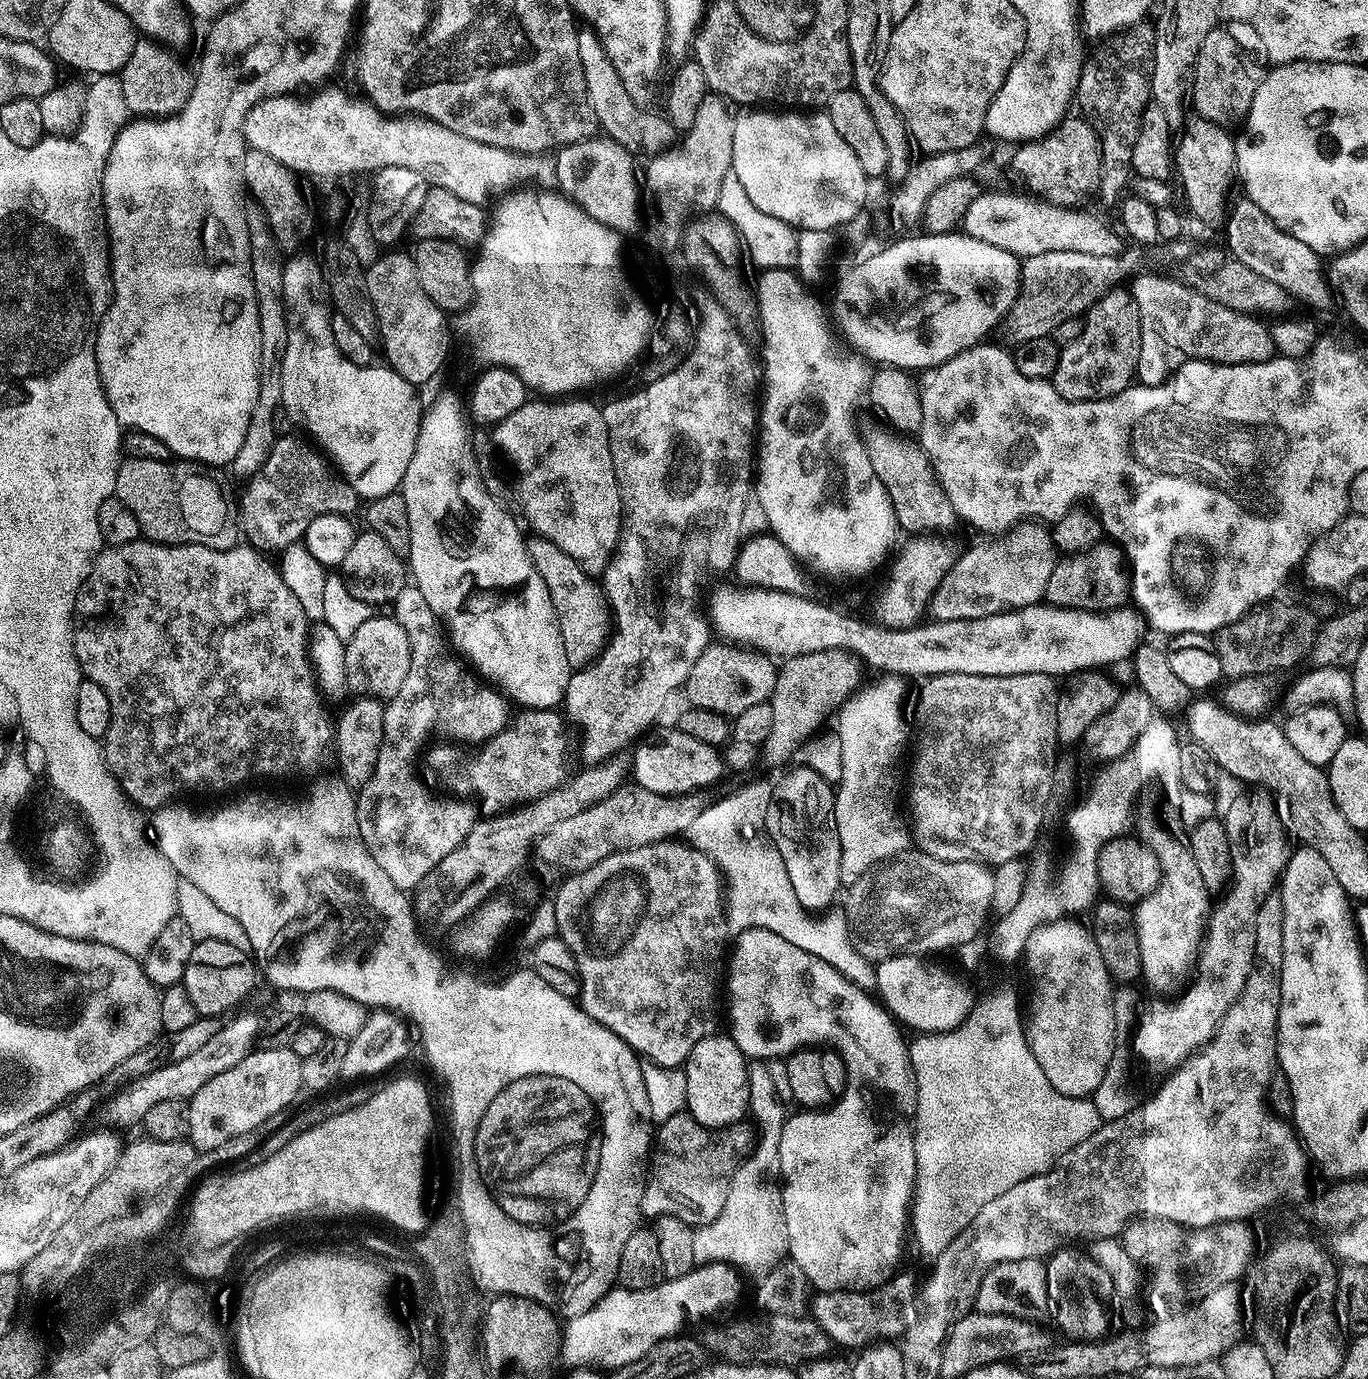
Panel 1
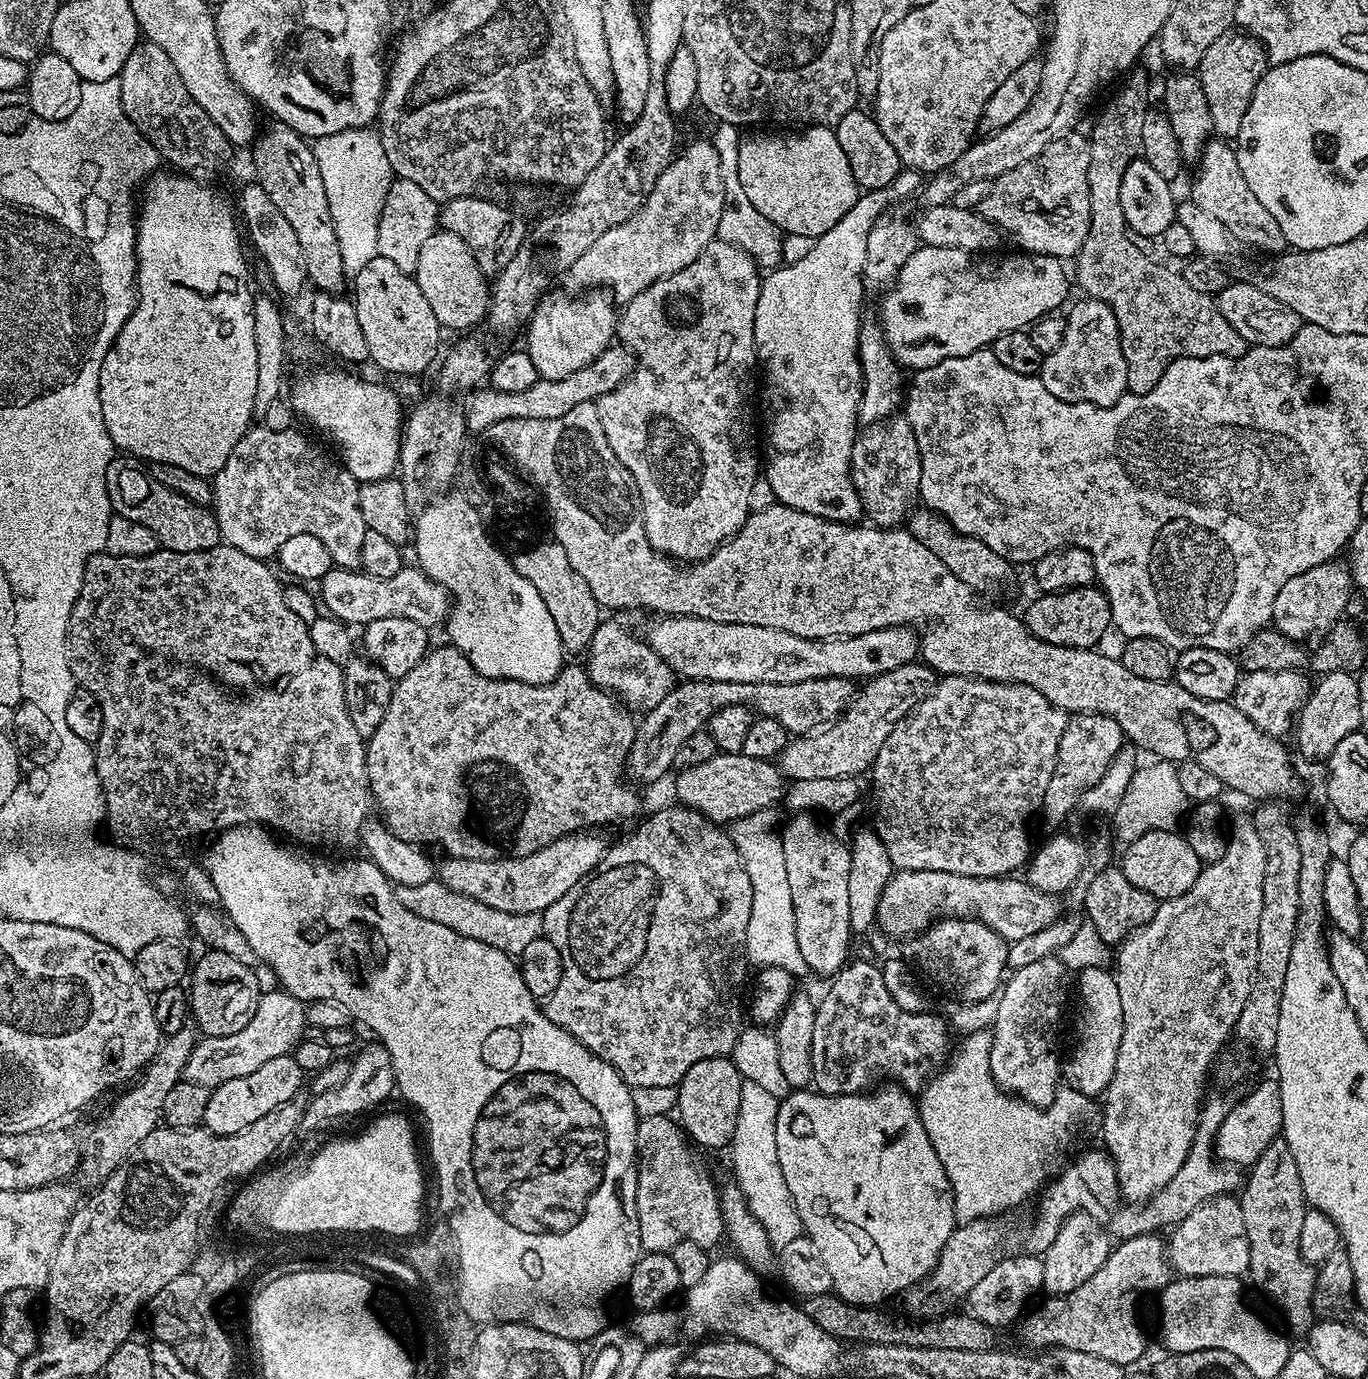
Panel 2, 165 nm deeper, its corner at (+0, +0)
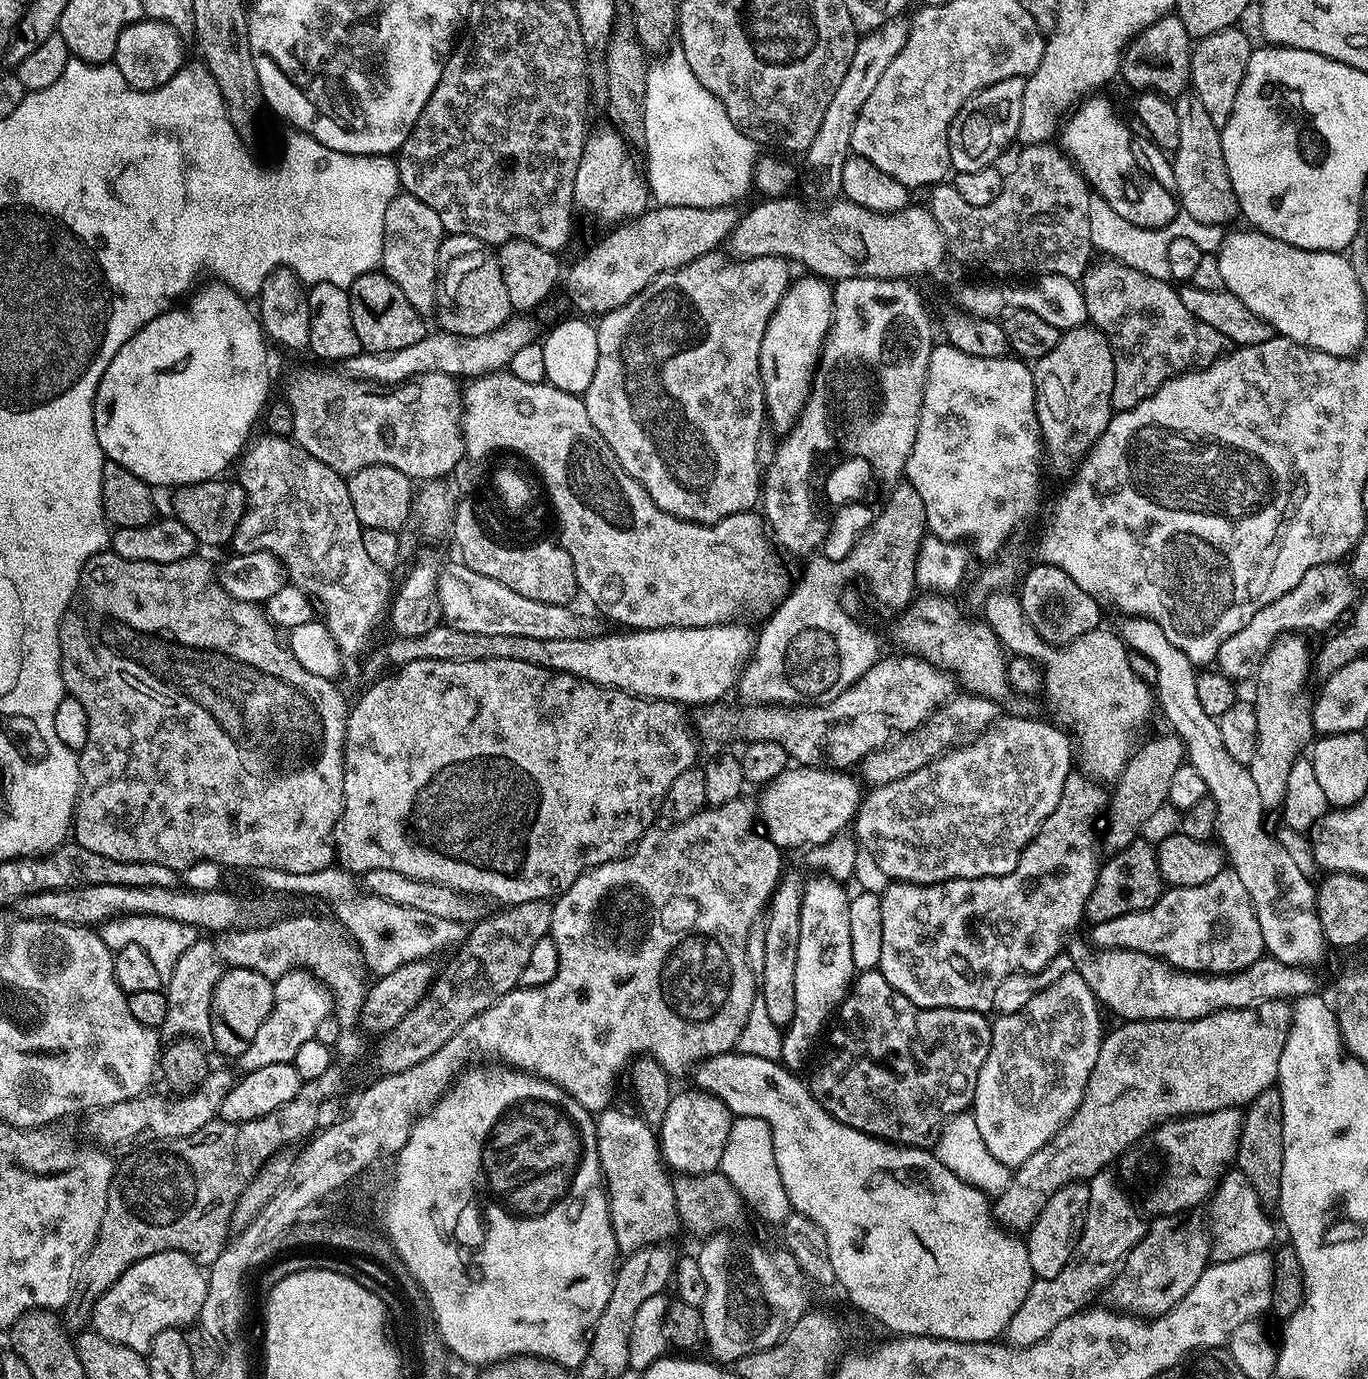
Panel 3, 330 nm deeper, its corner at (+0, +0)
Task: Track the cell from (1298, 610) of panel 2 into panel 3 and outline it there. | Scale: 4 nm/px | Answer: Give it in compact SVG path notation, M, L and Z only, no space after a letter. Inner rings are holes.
M1283 634L1273 640L1260 669L1256 671L1256 749L1254 758L1247 764L1250 778L1258 785L1258 798L1262 798L1265 809L1279 809L1284 802L1284 795L1290 782L1290 774L1296 761L1301 759L1300 752L1309 747L1314 740L1312 727L1311 695L1304 693L1308 684L1308 667L1313 667L1314 656L1308 653L1308 644L1300 634Z

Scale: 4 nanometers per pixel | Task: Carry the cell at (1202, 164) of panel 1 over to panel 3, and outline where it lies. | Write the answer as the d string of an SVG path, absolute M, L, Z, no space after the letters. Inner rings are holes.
M1169 14L1142 30L1124 50L1122 80L1135 90L1156 92L1159 96L1175 98L1189 91L1192 79L1192 50L1194 40L1182 26L1179 16Z

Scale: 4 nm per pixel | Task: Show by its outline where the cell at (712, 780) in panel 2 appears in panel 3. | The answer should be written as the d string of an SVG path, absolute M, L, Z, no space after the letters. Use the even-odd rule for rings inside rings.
M789 766L785 772L763 785L758 820L762 828L764 823L767 839L773 840L777 848L787 850L800 848L803 844L824 844L843 833L855 821L862 799L862 791L856 785L857 777L848 775L852 774L831 768Z

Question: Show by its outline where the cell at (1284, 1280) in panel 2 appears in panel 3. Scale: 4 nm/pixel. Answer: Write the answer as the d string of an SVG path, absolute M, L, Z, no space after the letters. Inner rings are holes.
M1273 1086L1258 1094L1244 1112L1244 1125L1236 1151L1235 1167L1250 1182L1264 1206L1275 1205L1280 1199L1282 1186L1282 1166L1284 1165L1284 1147L1282 1146L1282 1094L1279 1087Z

